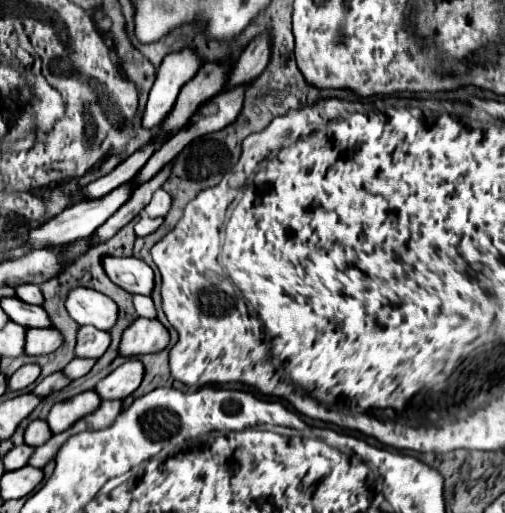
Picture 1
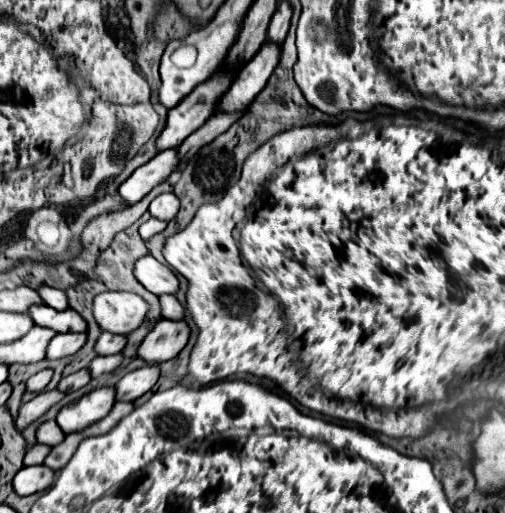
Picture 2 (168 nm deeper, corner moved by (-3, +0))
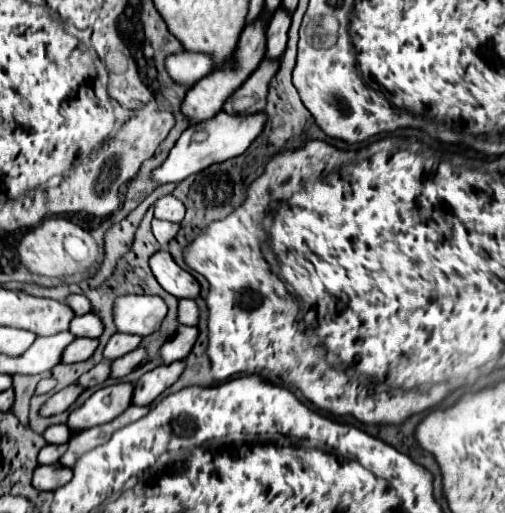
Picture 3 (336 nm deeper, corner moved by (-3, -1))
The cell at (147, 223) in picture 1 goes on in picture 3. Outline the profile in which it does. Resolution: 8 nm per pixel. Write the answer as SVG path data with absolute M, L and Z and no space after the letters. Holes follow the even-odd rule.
M153 219L153 235L157 237L159 245L165 249L169 245L171 239L175 239L177 231L179 231L179 223L169 223L169 221L159 221L159 219Z

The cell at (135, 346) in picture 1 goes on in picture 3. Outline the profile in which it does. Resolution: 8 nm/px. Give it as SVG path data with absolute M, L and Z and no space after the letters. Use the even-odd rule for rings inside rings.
M179 325L177 333L173 337L169 337L169 341L165 341L165 345L161 347L161 357L163 357L165 365L179 361L179 359L185 359L191 353L197 337L199 337L197 327Z

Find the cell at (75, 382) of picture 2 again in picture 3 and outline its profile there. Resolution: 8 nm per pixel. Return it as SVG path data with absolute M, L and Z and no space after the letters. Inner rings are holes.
M101 361L99 365L95 365L89 373L81 375L81 379L77 381L81 387L95 387L103 381L107 381L111 377L111 361Z

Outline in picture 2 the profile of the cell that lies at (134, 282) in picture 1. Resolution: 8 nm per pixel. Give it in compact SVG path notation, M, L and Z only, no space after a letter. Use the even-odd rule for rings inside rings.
M143 256L141 260L137 260L133 274L135 274L137 282L143 284L155 296L175 294L175 290L179 288L179 280L169 270L169 266L159 264L153 256Z

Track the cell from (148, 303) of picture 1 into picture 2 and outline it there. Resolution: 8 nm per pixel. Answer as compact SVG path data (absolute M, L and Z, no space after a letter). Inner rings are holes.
M159 296L161 304L161 316L167 320L181 320L183 318L183 306L175 300L175 296Z

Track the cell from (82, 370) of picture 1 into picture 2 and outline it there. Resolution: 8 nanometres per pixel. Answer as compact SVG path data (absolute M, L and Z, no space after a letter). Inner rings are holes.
M113 354L113 356L97 356L97 358L91 362L91 366L89 366L91 376L93 376L93 378L99 378L101 374L113 372L113 370L121 364L121 360L123 360L121 354Z

